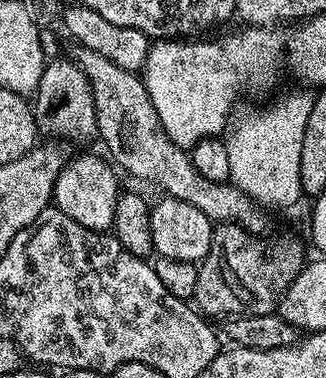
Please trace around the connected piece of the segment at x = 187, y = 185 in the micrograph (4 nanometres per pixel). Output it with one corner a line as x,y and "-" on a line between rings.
79,45
71,49
71,58
75,59
82,73
86,73
90,89
94,93
98,139
108,146
107,154
121,172
129,171
134,178
161,187
164,190
161,192
169,199
186,201
194,205
194,209
202,209
202,213
206,213
213,224
237,223
239,227
253,233
267,232
264,231
268,227
268,219
264,216
267,215
265,208
230,181
206,181
206,177
202,177
202,173
194,169
191,154
166,133
156,112
156,103
137,72
118,69
118,65
106,61
106,57
102,57
100,53
94,53
94,49

